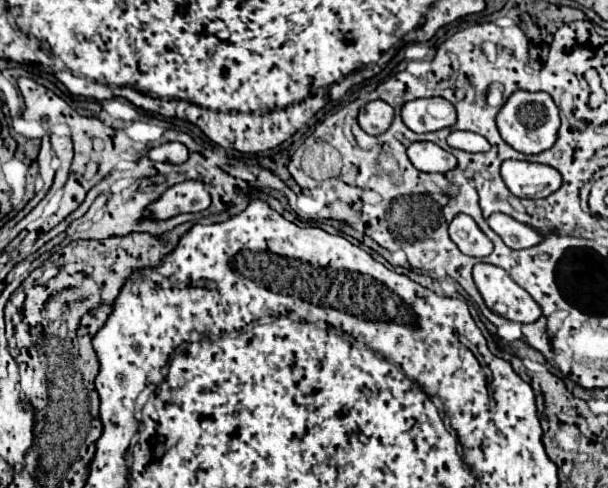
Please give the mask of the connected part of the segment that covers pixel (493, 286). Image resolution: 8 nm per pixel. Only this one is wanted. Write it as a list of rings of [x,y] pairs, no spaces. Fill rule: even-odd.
[[[481,262],[473,268],[473,278],[487,308],[503,318],[529,324],[543,314],[541,306],[531,298],[531,294],[513,282],[503,268]]]

